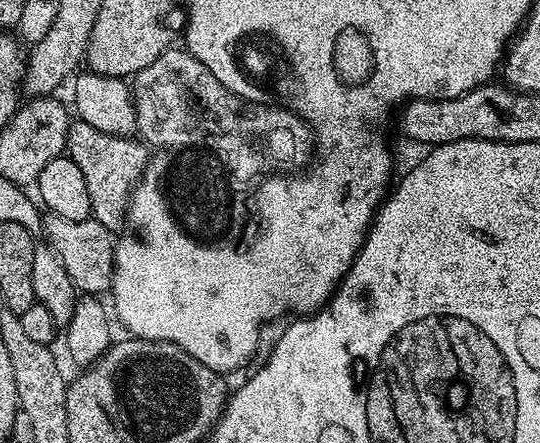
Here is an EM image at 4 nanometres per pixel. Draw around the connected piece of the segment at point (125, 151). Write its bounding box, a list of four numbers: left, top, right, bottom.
[66,120,148,231]

